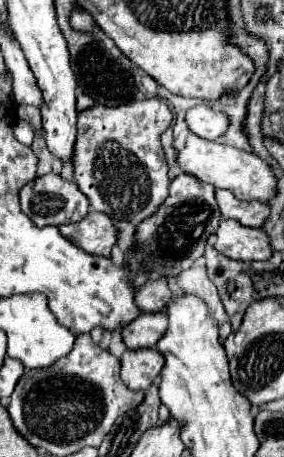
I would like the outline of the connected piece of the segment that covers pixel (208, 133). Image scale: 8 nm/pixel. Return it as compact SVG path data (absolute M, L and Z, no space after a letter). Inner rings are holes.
M196 105L186 111L186 123L192 133L202 139L218 139L228 129L228 119L220 111L212 111L208 105Z

